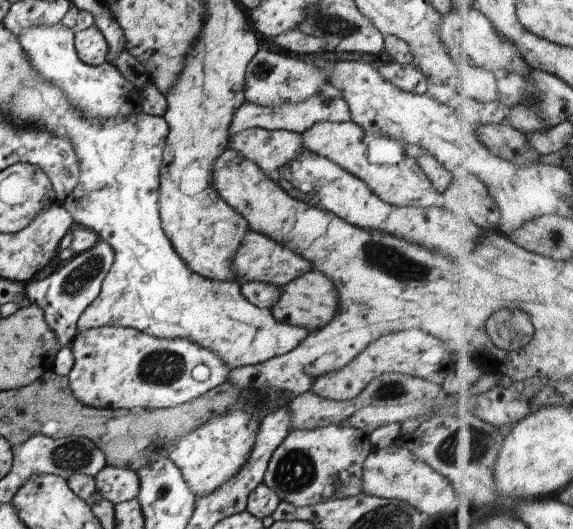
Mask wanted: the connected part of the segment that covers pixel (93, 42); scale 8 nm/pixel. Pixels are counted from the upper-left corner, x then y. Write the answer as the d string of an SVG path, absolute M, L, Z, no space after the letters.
M96 25L74 33L75 51L81 62L87 65L98 66L107 61L109 48L104 35L96 28Z

